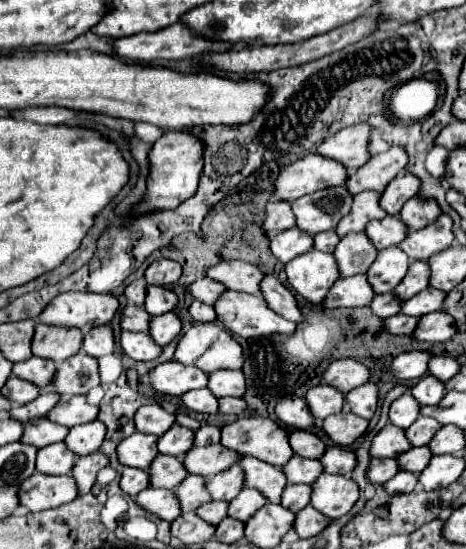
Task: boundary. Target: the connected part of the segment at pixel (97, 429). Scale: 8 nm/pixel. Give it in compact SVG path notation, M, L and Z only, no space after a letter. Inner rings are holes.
M95 419L91 423L83 423L79 427L71 427L69 435L65 439L65 445L75 455L83 457L83 455L91 455L91 453L99 451L103 439L105 439L105 427L103 427L101 421Z

